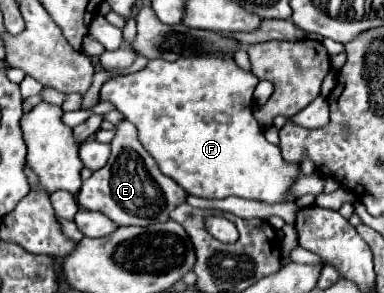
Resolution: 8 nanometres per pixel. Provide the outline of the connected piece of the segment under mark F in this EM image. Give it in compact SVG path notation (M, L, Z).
M211 52L179 58L175 62L149 60L147 66L135 74L107 80L101 88L101 100L111 102L115 110L137 126L141 144L155 158L161 172L181 184L191 196L239 196L273 204L285 200L289 186L297 180L301 170L297 166L285 166L279 146L267 142L263 130L257 126L257 120L253 118L253 90L257 82L257 76L241 70L231 56Z

